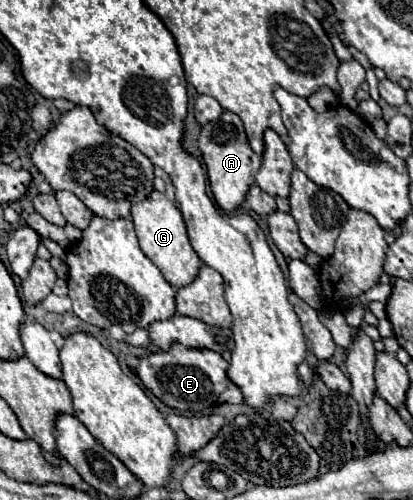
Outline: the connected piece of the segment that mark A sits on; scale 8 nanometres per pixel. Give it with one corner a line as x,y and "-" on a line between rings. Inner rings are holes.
223,112
217,122
205,124
201,128
201,136
199,136
199,150
203,152
203,160
207,164
209,186
213,188
215,202
225,212
233,212
245,200
245,194
247,194
249,186
253,184
253,174
261,166
261,156
257,156
251,150
241,118
233,112

